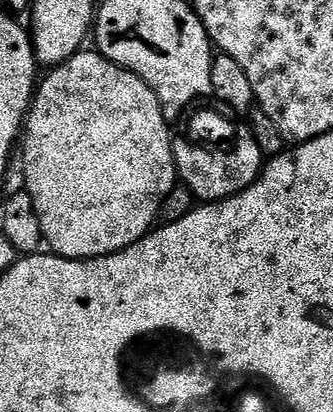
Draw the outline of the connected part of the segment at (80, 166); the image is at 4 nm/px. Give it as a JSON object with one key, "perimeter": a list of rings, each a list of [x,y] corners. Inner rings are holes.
{"perimeter":[[[95,49],[80,51],[72,59],[66,59],[64,63],[60,63],[48,75],[51,76],[44,83],[42,80],[38,84],[35,97],[31,101],[31,110],[27,113],[25,126],[21,132],[22,186],[31,195],[33,209],[37,213],[37,221],[41,225],[44,244],[61,259],[99,259],[103,255],[124,251],[126,247],[132,247],[137,241],[144,239],[156,226],[157,220],[160,218],[159,210],[165,197],[169,197],[169,193],[177,185],[175,154],[171,148],[173,134],[171,135],[170,129],[167,128],[170,126],[168,119],[163,115],[163,106],[157,101],[153,89],[149,89],[149,85],[145,85],[145,81],[141,81],[141,77],[109,62]]]}

